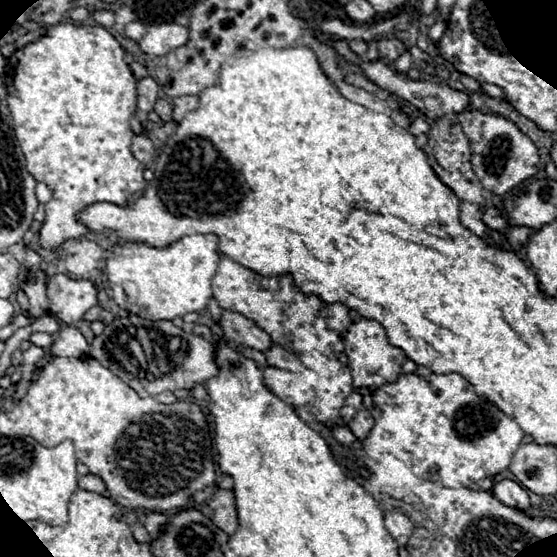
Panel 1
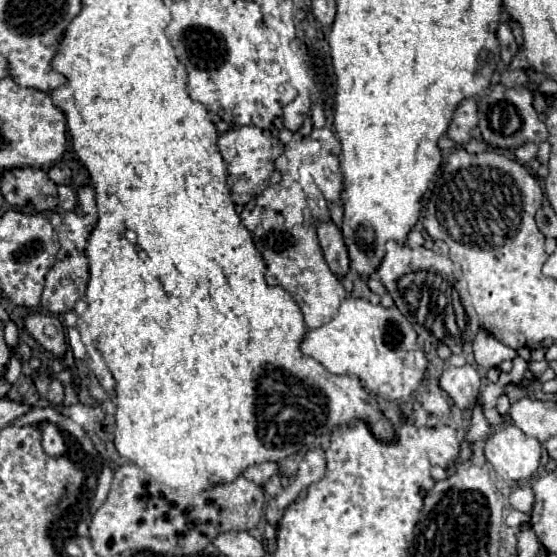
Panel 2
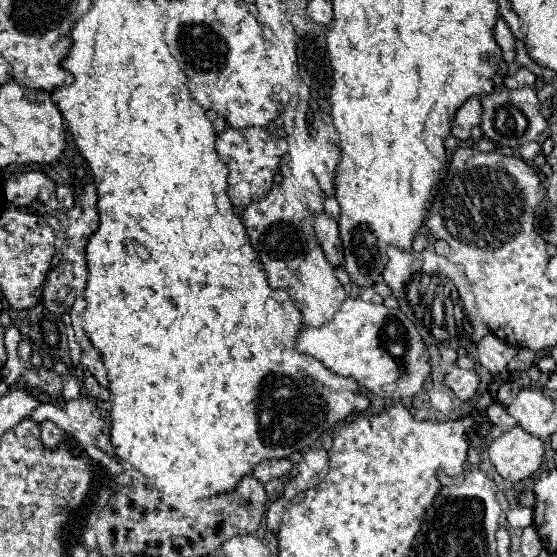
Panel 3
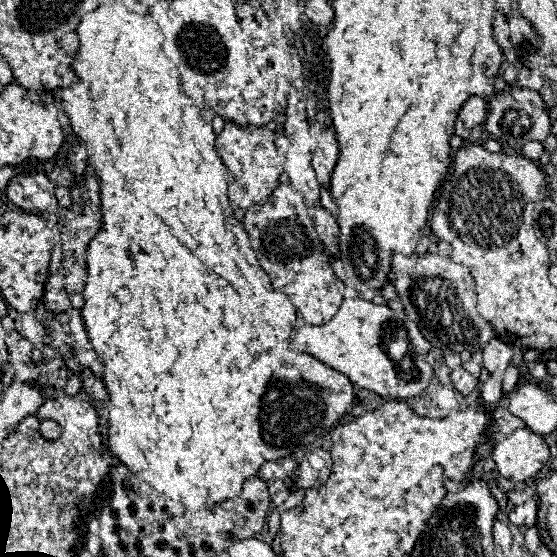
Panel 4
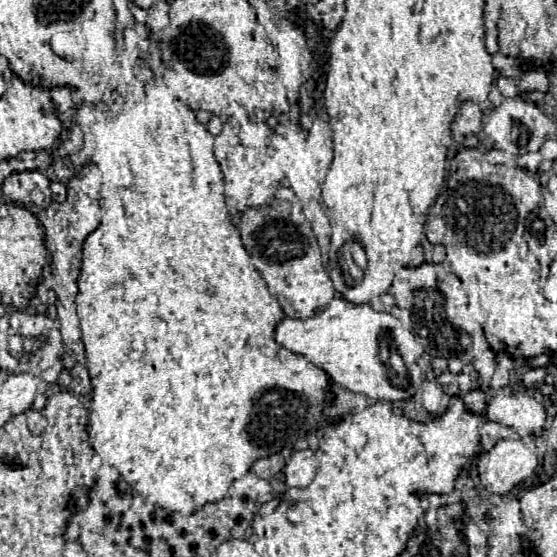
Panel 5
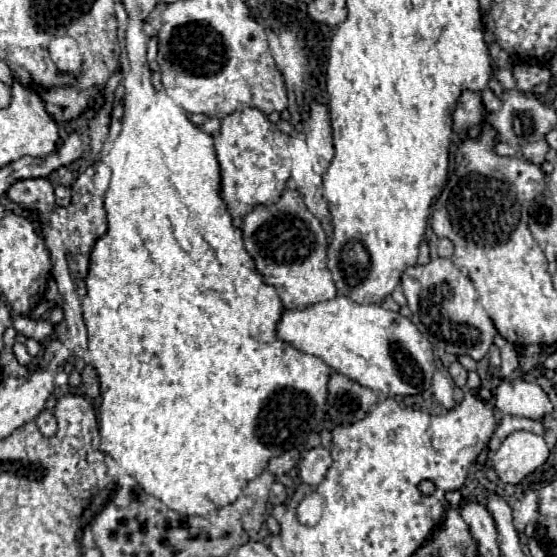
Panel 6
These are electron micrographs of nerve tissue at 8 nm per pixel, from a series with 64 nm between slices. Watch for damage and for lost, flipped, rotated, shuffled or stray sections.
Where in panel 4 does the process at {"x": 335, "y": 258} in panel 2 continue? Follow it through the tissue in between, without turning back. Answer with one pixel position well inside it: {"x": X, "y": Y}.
{"x": 325, "y": 223}

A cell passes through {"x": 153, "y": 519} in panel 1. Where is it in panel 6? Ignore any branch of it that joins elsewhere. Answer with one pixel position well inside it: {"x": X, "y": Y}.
{"x": 536, "y": 153}

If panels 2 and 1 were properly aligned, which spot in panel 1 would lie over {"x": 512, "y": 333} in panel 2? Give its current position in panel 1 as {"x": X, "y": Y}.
{"x": 58, "y": 372}

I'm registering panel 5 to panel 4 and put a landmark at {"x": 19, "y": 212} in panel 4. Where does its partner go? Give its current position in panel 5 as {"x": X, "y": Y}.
{"x": 14, "y": 206}

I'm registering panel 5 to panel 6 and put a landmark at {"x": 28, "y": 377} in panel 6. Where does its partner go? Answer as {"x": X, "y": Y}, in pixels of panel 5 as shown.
{"x": 18, "y": 371}

